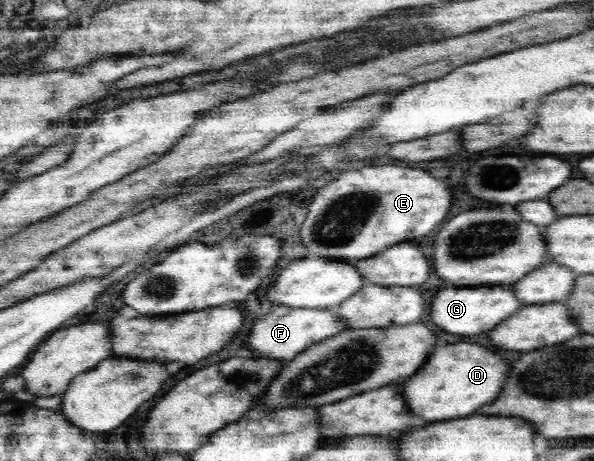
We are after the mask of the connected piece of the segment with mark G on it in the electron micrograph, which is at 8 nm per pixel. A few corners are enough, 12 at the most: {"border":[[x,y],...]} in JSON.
{"border":[[511,286],[446,288],[430,320],[482,334],[522,308]]}

